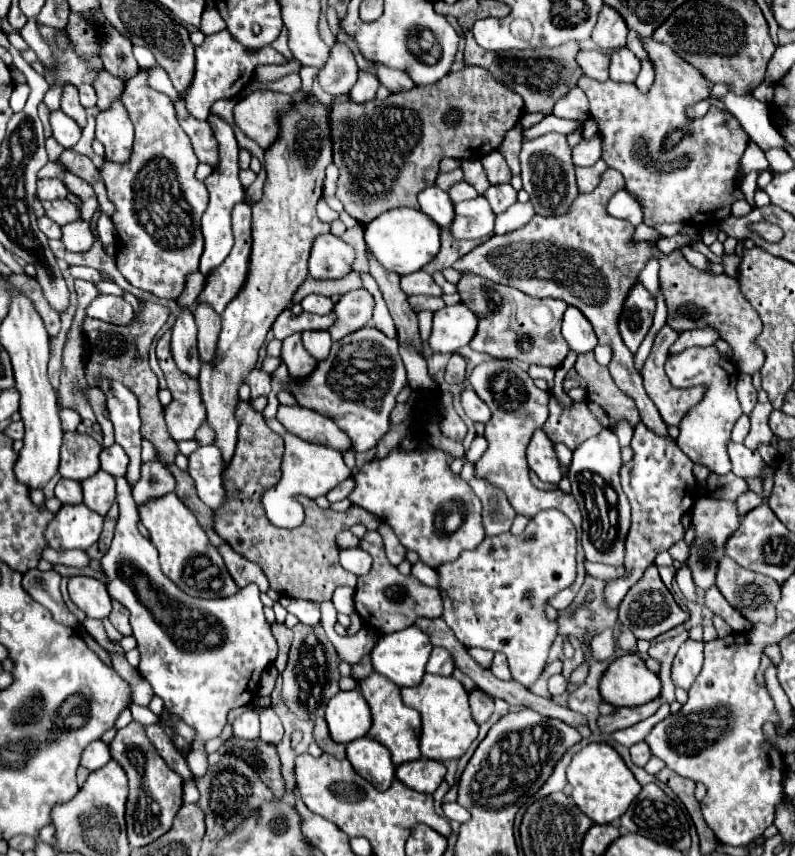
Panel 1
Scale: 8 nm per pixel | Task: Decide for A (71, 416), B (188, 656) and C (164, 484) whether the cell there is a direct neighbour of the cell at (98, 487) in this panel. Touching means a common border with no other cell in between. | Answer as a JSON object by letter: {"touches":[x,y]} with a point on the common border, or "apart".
{"A":"apart","B":{"touches":[115,489]},"C":"apart"}

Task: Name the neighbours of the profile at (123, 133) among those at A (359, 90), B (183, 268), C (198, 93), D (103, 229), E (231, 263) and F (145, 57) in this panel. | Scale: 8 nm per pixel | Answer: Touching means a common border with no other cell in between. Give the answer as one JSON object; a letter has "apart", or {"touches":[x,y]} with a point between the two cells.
{"A":"apart","B":{"touches":[133,136]},"C":"apart","D":"apart","E":"apart","F":"apart"}

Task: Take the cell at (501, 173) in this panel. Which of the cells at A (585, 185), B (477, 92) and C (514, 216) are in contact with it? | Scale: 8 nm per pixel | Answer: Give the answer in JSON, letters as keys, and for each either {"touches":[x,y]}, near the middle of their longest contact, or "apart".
{"A":"apart","B":{"touches":[487,153]},"C":"apart"}

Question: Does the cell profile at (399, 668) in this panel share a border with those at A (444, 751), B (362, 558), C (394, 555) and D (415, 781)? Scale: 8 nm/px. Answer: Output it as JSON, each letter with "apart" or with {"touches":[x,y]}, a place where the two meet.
{"A":{"touches":[414,685]},"B":"apart","C":"apart","D":"apart"}

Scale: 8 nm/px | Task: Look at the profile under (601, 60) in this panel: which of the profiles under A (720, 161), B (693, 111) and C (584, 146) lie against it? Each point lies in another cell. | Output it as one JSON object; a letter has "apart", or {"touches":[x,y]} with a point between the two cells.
{"A":{"touches":[595,79]},"B":"apart","C":"apart"}

